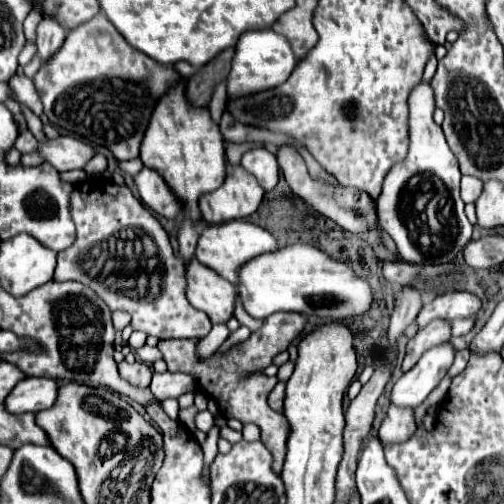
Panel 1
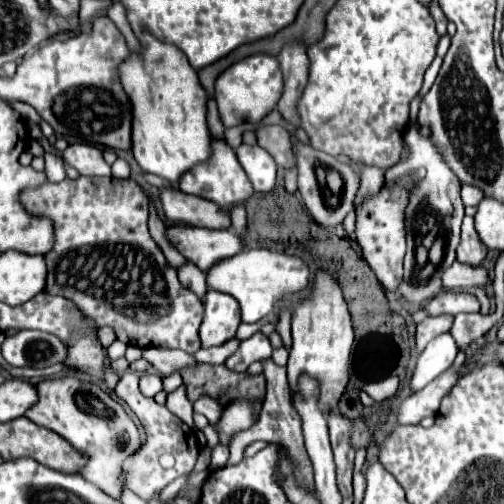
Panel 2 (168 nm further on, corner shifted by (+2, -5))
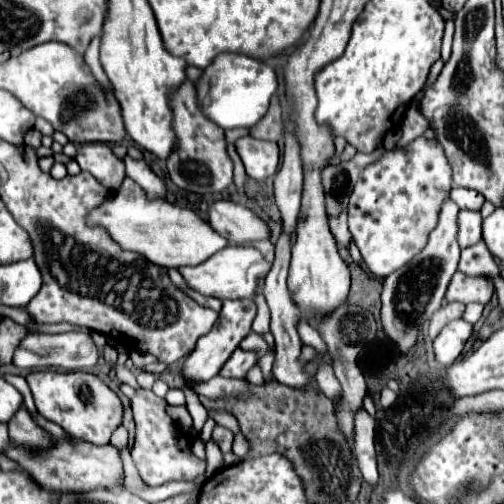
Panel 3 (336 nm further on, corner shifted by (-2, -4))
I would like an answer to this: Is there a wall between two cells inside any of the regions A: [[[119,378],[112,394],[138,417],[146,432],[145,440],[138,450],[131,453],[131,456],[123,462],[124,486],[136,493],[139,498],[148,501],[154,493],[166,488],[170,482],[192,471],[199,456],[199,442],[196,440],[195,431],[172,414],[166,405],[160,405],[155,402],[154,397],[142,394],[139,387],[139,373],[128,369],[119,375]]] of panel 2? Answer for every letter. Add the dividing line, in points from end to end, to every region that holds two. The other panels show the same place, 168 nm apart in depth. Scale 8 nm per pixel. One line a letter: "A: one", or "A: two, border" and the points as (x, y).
A: one

